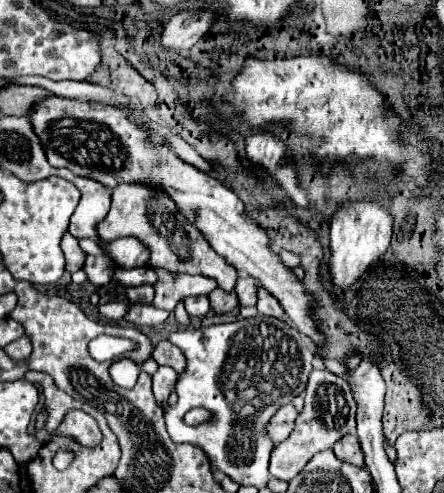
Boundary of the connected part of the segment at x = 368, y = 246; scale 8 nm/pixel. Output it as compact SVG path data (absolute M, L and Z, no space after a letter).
M353 203L349 207L341 207L331 221L331 283L337 287L351 287L353 283L357 283L361 275L371 269L371 265L387 251L391 241L391 227L391 213L377 203Z

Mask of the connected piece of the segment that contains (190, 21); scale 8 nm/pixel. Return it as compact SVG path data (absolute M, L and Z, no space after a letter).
M183 11L165 23L161 31L161 45L165 49L175 49L179 53L189 51L201 35L211 27L213 13L209 11Z

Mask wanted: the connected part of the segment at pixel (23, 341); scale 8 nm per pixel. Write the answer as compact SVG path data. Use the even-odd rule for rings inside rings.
M21 337L21 339L13 341L13 343L9 343L9 345L5 347L5 351L7 351L13 359L27 359L27 357L31 355L31 343L29 343L27 337Z

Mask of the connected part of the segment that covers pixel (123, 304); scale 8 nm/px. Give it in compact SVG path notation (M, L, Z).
M103 301L99 305L99 313L111 321L121 321L129 309L129 301Z

